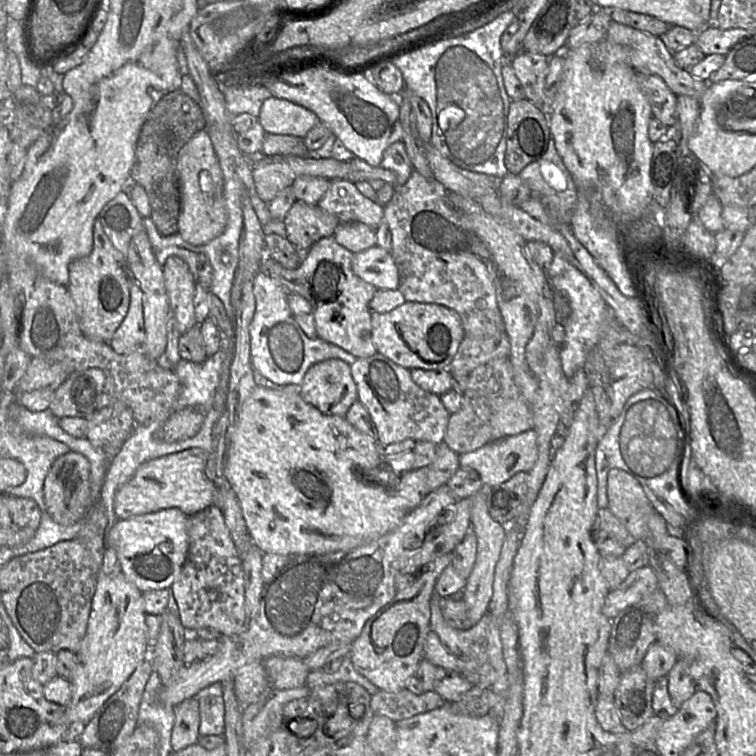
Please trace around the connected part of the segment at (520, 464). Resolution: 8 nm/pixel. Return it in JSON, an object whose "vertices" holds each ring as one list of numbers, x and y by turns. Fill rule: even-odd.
{"vertices":[[532,428,459,455,460,467,475,469,480,474,484,486,499,485,518,472,529,472,533,468,538,457,537,434]]}

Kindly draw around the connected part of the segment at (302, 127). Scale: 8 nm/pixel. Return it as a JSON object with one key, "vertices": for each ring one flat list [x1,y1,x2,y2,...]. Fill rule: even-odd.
{"vertices":[[270,97,263,102,256,120,262,125,266,134,298,138,304,138,320,121,313,111,275,97]]}

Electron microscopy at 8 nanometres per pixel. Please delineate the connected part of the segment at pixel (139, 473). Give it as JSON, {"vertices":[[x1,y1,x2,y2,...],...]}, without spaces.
{"vertices":[[199,447,145,462,117,491,114,499,116,516,123,520,177,507,189,517,213,505,215,484,205,474,206,462,207,452]]}

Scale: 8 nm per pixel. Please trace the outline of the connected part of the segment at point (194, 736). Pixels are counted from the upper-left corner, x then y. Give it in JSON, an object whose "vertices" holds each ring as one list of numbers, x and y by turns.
{"vertices":[[196,697,188,698,176,705,174,713,175,721,171,732,172,750,179,751,198,743,200,712]]}

